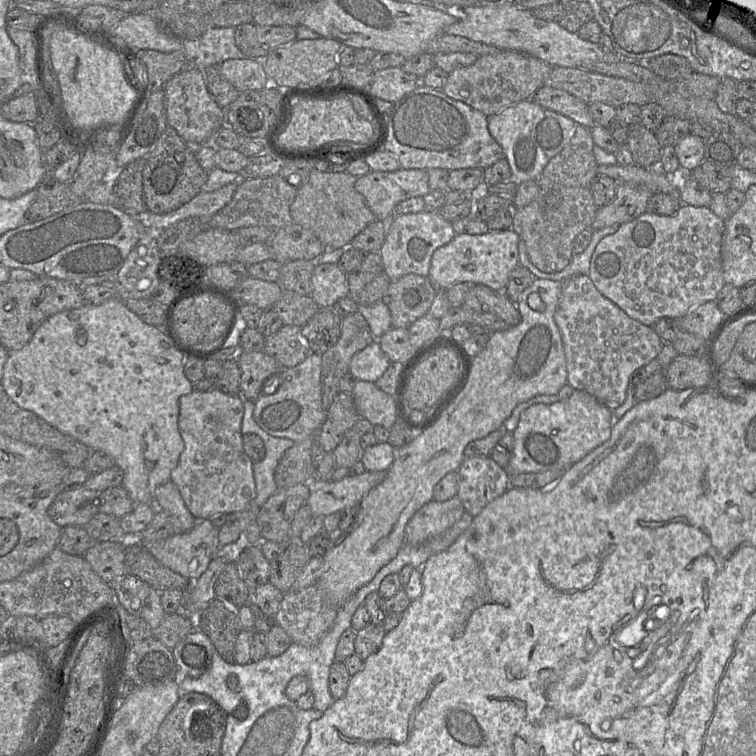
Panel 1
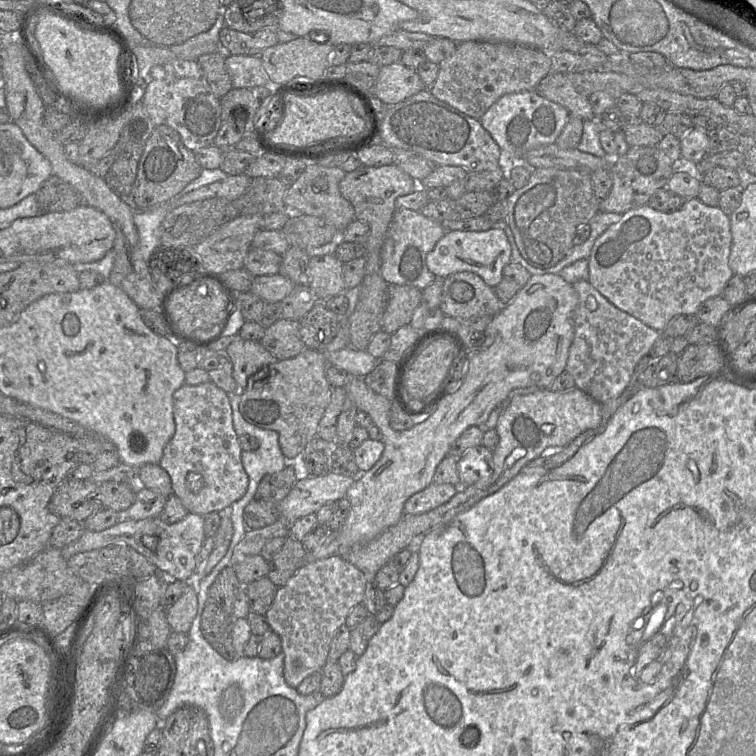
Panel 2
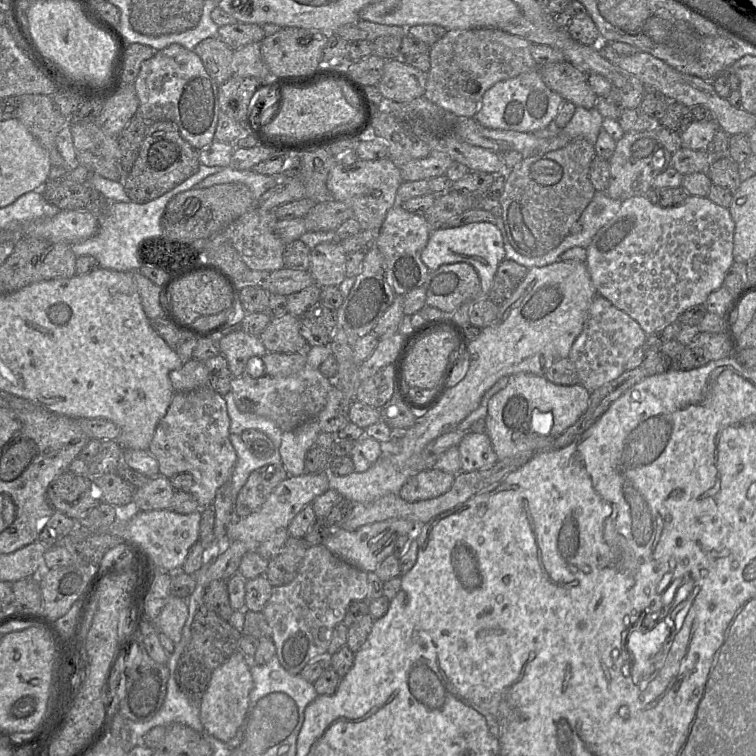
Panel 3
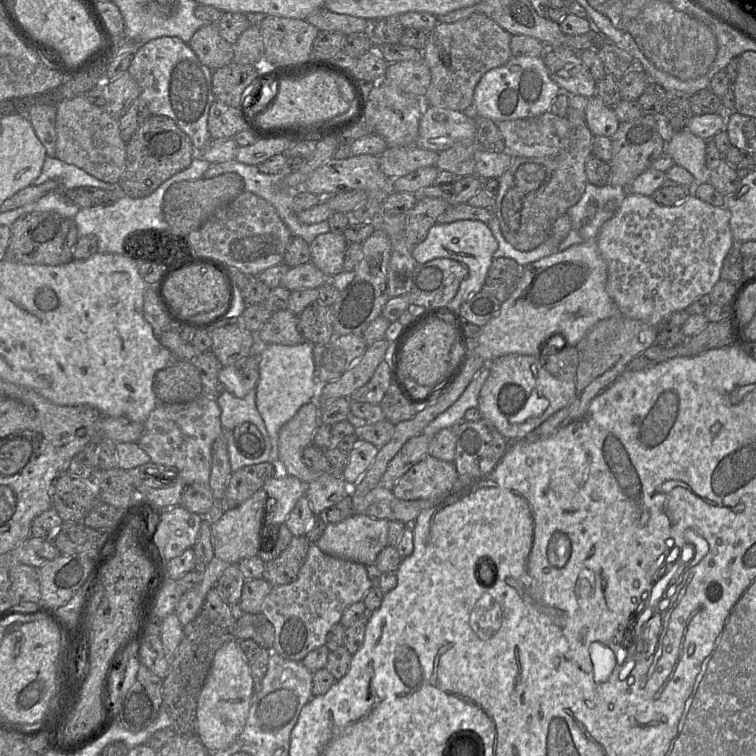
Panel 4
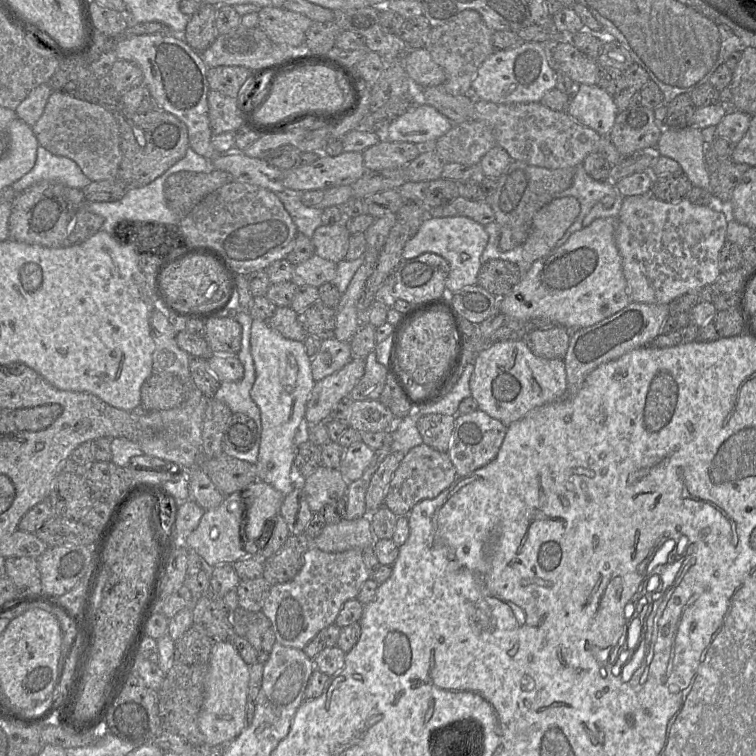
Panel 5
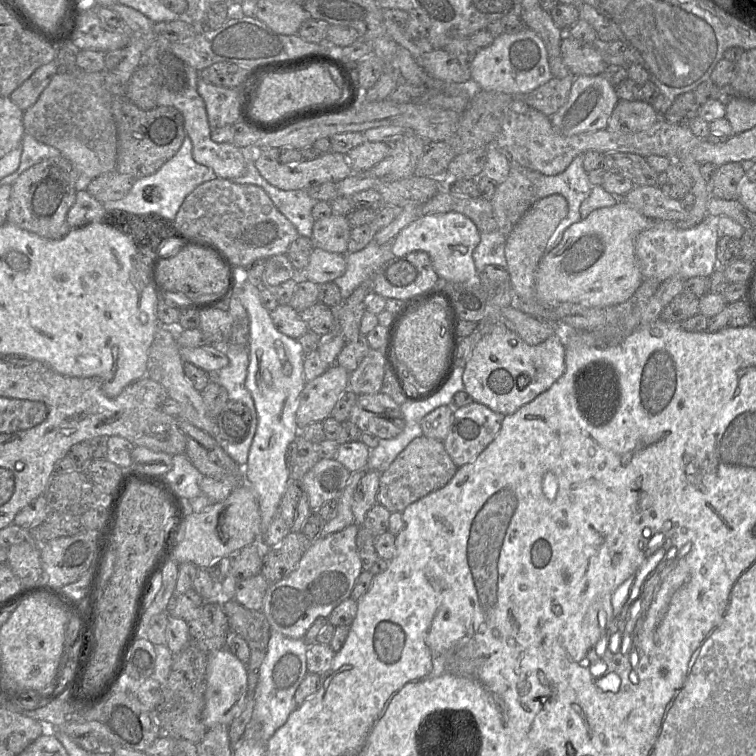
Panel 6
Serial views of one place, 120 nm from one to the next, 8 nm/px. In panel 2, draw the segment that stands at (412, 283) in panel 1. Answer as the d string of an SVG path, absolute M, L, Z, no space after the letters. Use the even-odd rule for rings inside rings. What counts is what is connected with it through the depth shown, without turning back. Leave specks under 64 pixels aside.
M390 285L381 330L393 334L409 325L416 308L422 303L422 290L410 285Z

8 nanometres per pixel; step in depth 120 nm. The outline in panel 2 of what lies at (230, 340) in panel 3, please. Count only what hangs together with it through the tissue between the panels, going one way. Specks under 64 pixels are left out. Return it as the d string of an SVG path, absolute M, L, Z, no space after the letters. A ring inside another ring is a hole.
M239 337L228 345L224 354L233 364L233 378L239 390L247 387L250 376L278 361L259 341L244 340Z

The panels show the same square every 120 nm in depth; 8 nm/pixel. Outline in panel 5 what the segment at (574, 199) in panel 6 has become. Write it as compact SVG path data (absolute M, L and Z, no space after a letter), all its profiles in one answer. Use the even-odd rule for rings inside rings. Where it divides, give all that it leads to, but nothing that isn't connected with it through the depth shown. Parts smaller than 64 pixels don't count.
M582 164L575 168L572 185L560 192L559 197L575 197L579 201L580 212L573 224L557 242L556 247L565 244L573 233L583 228L582 222L585 216L607 195L614 197L615 201L623 202L624 197L618 192L615 183L593 179L587 174Z

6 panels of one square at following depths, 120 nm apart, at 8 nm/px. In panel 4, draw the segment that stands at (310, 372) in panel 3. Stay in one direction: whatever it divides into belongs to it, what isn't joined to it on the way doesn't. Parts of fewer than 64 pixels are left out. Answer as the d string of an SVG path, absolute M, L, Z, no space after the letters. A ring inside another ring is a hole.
M247 356L234 364L222 366L218 378L224 388L242 398L256 388L259 380L259 356Z

